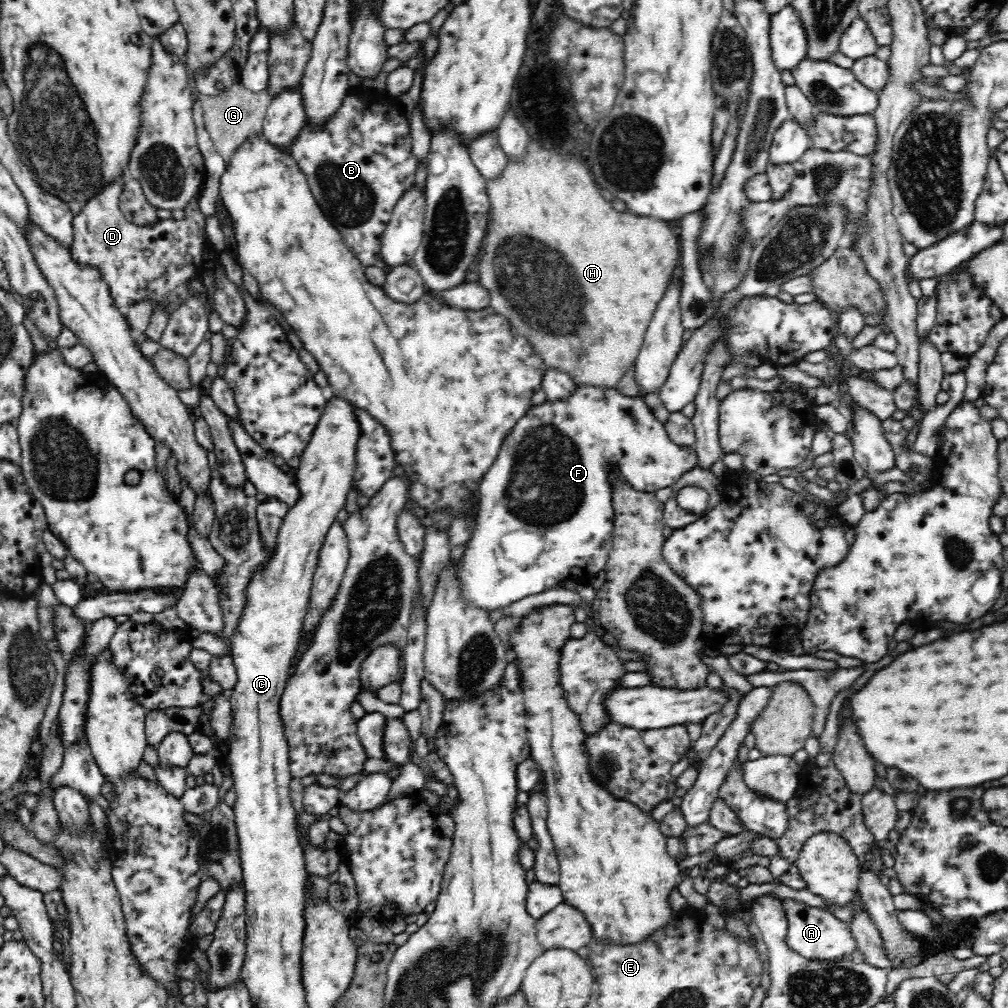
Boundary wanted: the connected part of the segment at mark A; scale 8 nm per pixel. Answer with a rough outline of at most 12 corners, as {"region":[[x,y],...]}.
{"region":[[786,899],[786,944],[808,960],[840,961],[856,949],[830,911]]}

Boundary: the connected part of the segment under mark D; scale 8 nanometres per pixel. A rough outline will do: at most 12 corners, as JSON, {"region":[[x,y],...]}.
{"region":[[122,170],[73,219],[73,257],[125,311],[199,296],[200,191],[184,220],[130,223]]}

